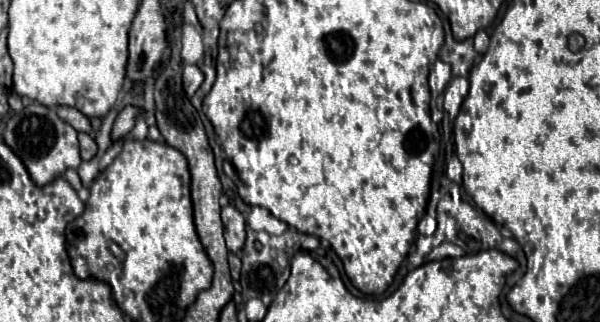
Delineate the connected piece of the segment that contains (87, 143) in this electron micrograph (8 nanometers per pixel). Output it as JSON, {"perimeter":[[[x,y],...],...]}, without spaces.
{"perimeter":[[[79,133],[79,143],[81,143],[81,159],[89,161],[97,155],[97,143],[91,135],[87,133]]]}

